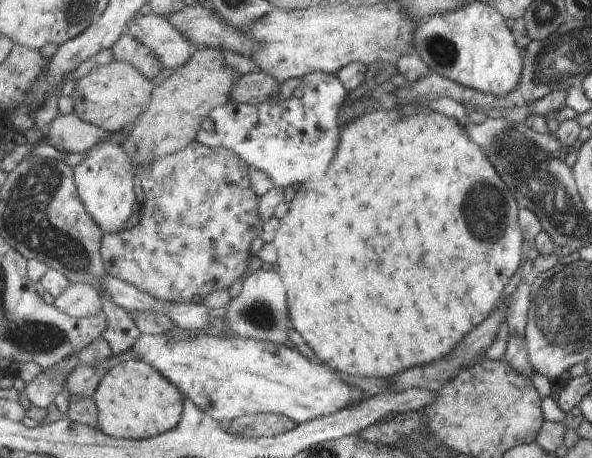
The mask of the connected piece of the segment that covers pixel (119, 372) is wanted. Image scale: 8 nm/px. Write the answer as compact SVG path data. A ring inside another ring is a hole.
M146 360L119 363L102 380L95 393L99 405L100 428L109 436L143 440L171 432L184 419L184 397L179 387Z

